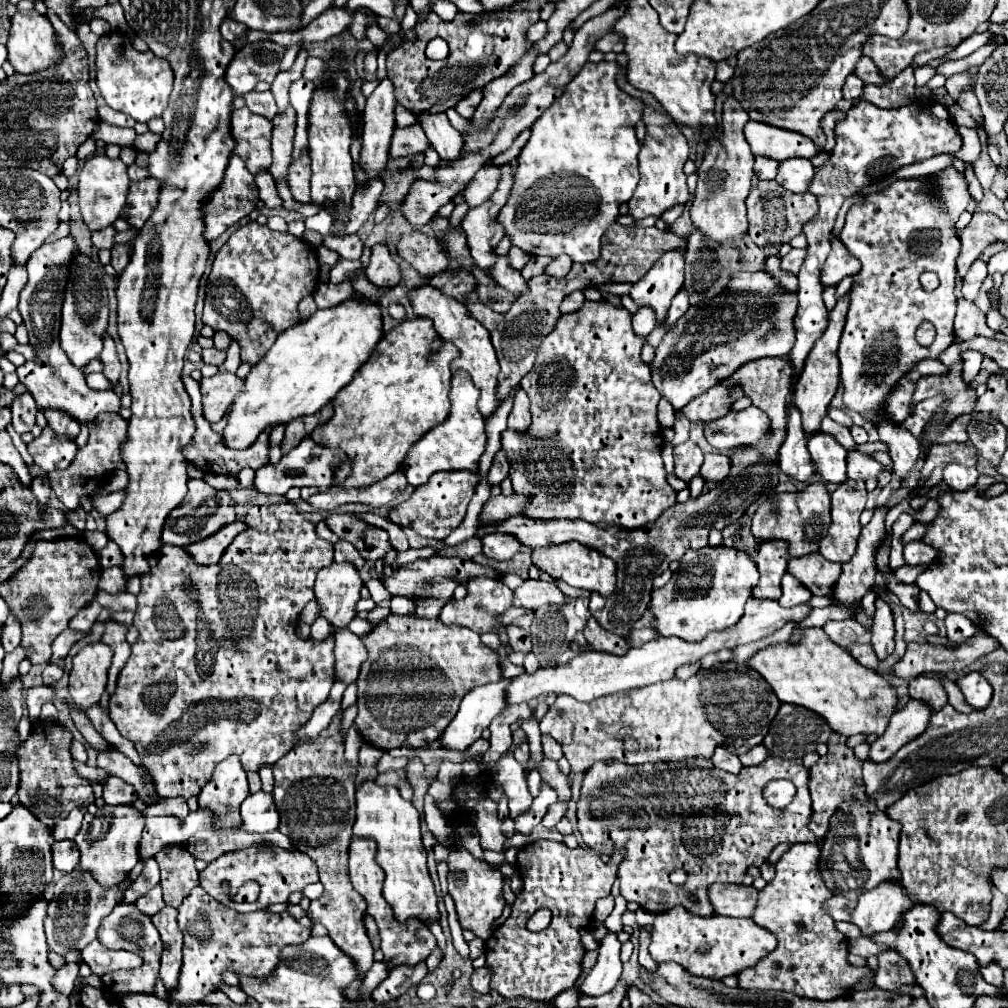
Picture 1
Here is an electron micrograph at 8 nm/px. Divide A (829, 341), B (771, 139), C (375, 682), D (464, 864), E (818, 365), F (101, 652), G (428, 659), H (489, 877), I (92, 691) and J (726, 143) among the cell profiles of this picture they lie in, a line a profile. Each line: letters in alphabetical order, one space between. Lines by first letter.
A E
B
C G
D H
F I
J

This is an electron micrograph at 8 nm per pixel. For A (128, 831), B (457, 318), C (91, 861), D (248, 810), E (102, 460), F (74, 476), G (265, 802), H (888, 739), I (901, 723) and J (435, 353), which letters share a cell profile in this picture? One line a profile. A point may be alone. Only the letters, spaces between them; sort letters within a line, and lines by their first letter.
A C
B
D G
E F
H I
J

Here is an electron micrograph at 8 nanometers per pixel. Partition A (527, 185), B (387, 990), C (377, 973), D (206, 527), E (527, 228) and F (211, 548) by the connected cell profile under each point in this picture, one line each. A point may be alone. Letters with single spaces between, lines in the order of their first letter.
A E
B
C
D
F

